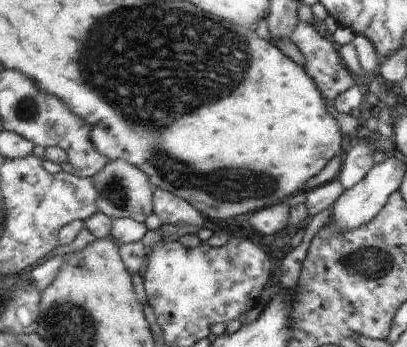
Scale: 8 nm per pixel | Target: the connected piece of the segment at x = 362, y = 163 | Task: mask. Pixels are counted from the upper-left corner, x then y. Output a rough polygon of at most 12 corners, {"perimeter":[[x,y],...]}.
{"perimeter":[[368,139],[350,148],[336,174],[352,188],[374,166]]}

